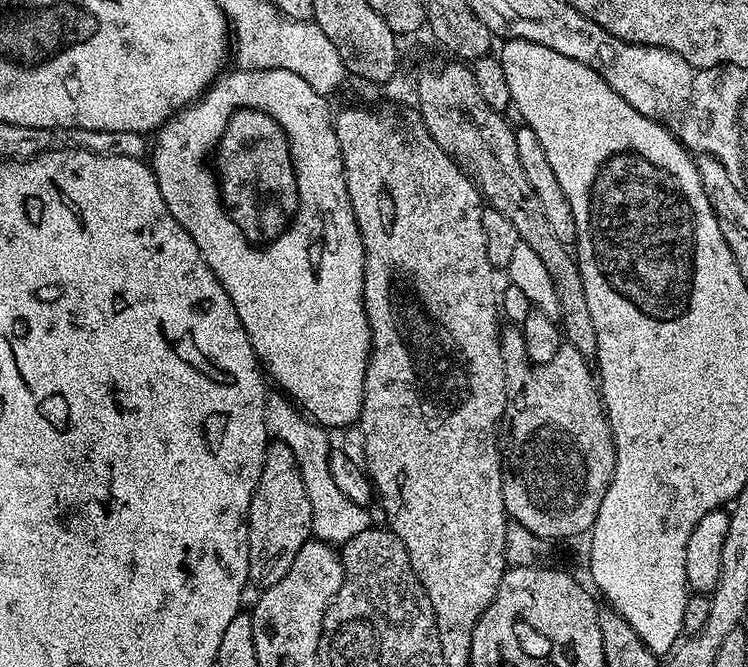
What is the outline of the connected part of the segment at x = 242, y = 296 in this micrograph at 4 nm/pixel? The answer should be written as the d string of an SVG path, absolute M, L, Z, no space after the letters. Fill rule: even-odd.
M246 68L225 71L213 80L199 100L187 108L180 109L168 123L158 129L154 136L154 147L150 152L150 167L156 175L158 190L162 190L162 198L166 202L168 212L174 214L176 221L192 236L202 258L218 278L222 290L226 290L230 302L234 302L234 310L250 338L250 346L256 351L256 359L260 361L271 383L273 380L277 389L287 393L311 419L321 425L352 426L360 419L364 401L364 375L368 355L372 352L372 335L368 315L364 309L364 247L354 218L354 210L350 206L344 163L340 157L336 137L334 112L333 109L328 109L328 103L326 97L318 94L314 86L310 86L310 82L298 78L298 74L290 70Z

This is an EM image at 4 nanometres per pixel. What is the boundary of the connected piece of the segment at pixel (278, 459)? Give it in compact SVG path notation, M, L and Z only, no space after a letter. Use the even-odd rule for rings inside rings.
M273 439L264 455L262 474L258 486L250 498L248 511L248 578L251 587L263 590L286 575L294 566L298 550L312 536L310 498L306 498L306 486L294 458L294 450L286 442Z

